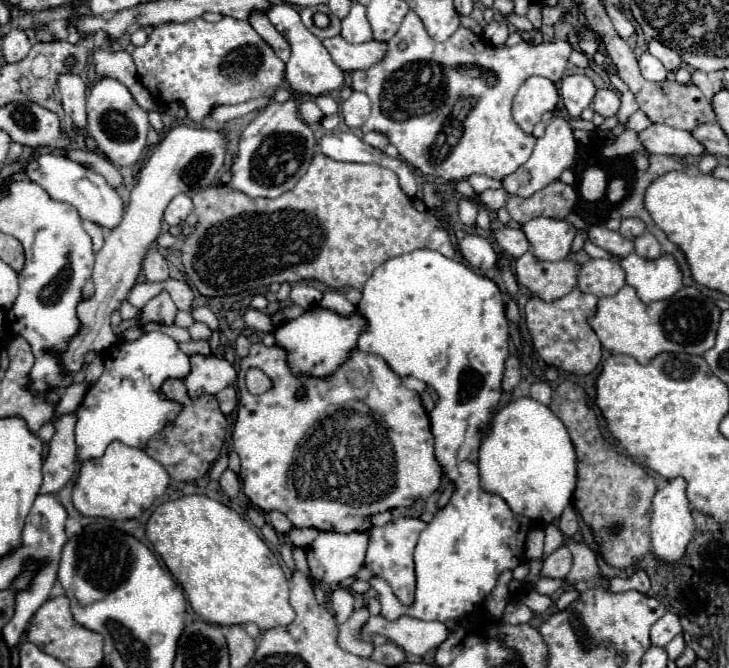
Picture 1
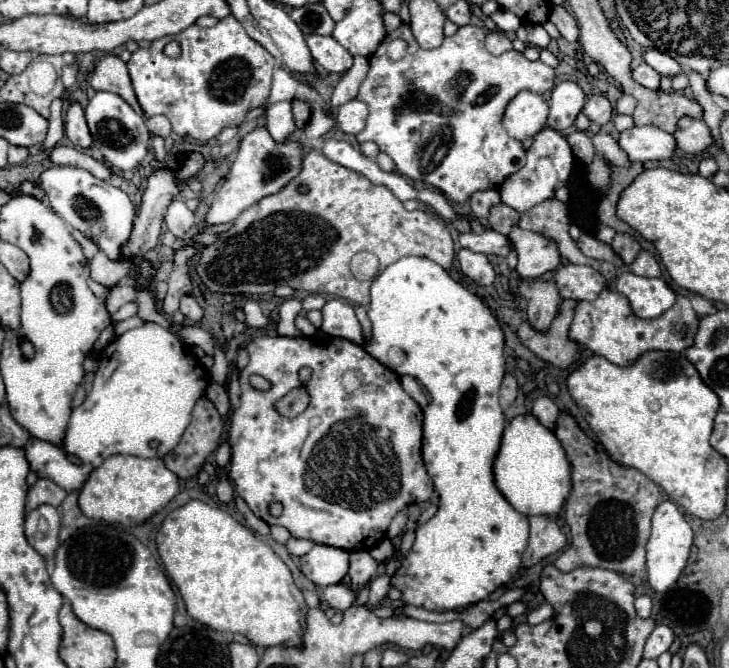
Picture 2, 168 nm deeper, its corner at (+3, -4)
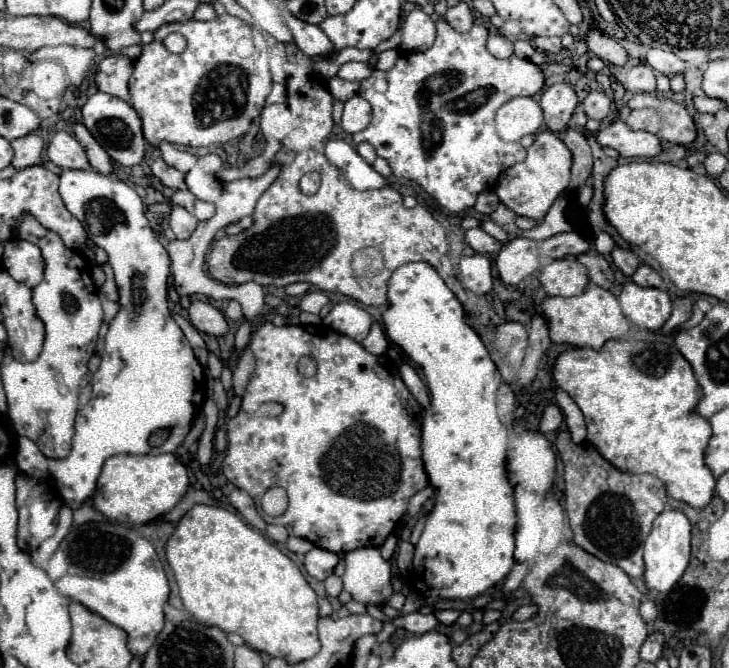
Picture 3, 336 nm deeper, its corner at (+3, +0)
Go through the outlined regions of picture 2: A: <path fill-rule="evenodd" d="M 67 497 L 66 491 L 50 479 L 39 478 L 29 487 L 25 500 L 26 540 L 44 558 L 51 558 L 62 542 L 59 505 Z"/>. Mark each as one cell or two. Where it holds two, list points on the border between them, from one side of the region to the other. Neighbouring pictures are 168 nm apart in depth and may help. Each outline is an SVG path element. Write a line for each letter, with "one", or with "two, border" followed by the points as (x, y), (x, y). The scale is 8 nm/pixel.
A: two, border (57, 507), (55, 505), (40, 505), (26, 515)

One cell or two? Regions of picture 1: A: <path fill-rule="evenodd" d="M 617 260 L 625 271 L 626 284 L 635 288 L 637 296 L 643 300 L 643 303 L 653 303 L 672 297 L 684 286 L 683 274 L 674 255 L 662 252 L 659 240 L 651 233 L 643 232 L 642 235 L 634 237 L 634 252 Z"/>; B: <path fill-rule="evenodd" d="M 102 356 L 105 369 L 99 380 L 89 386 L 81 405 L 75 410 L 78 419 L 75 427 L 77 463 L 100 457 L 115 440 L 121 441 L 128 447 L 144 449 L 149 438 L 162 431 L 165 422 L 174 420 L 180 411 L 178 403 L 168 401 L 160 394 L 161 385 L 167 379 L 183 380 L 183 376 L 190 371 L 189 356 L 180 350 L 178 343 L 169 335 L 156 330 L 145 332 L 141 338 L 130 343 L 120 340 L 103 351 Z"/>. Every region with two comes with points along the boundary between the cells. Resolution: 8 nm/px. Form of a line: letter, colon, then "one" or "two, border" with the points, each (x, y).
A: two, border (661, 251), (654, 258), (646, 258), (633, 252)
B: one

